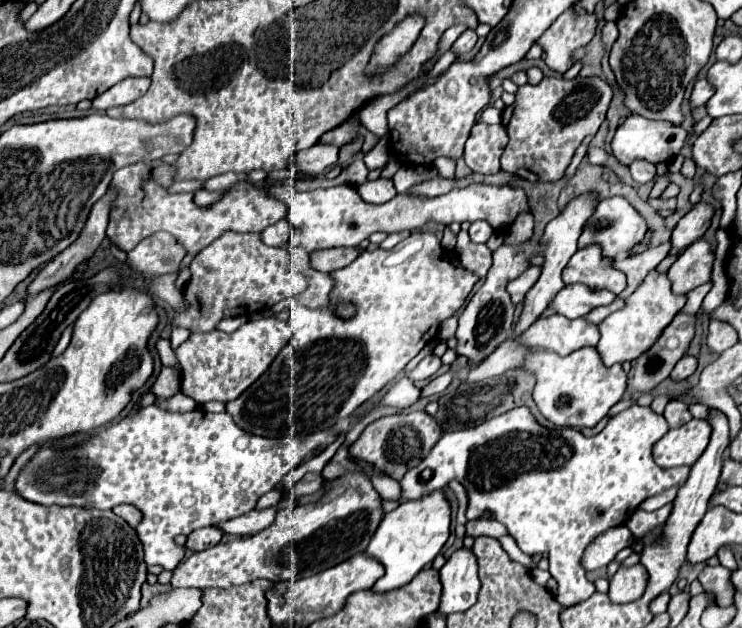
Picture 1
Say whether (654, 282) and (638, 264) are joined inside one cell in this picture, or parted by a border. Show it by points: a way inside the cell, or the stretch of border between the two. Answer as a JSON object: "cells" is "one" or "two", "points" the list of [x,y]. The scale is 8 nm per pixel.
{"cells":"two","points":[[624,298],[631,295],[653,269],[658,268]]}

